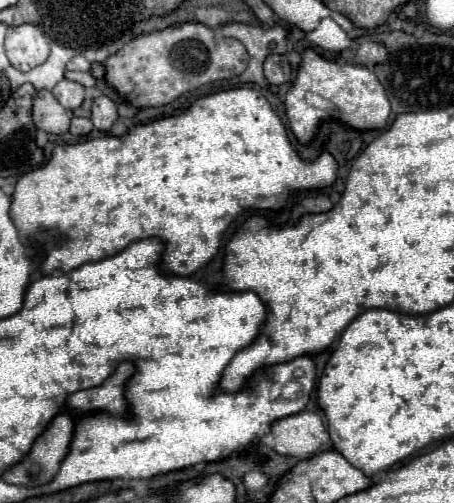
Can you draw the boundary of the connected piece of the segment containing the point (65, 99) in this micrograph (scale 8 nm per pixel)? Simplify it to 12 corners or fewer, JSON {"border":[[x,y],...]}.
{"border":[[61,80],[53,96],[69,110],[81,106],[85,88],[77,82]]}

